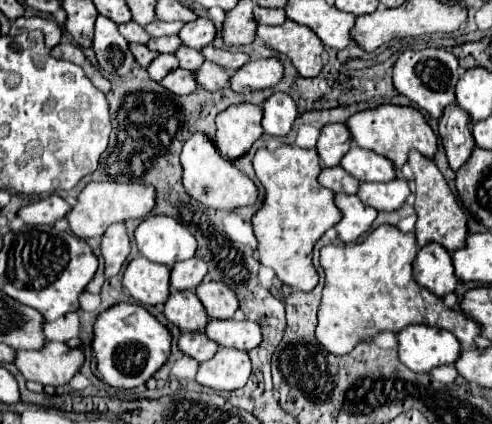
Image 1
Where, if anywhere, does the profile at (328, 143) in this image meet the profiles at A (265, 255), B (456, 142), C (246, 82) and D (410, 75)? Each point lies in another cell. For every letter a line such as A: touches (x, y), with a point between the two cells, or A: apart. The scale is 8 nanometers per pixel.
A: touches (319, 157)
B: apart
C: apart
D: apart

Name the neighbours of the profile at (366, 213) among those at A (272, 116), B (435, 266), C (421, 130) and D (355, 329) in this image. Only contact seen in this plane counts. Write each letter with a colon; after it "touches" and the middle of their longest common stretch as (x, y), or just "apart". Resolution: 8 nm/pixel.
A: apart
B: apart
C: apart
D: touches (348, 242)

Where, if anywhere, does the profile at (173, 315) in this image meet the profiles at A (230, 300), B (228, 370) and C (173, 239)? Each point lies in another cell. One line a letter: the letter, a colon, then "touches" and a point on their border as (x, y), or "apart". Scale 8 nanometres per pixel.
A: touches (201, 303)
B: apart
C: apart

